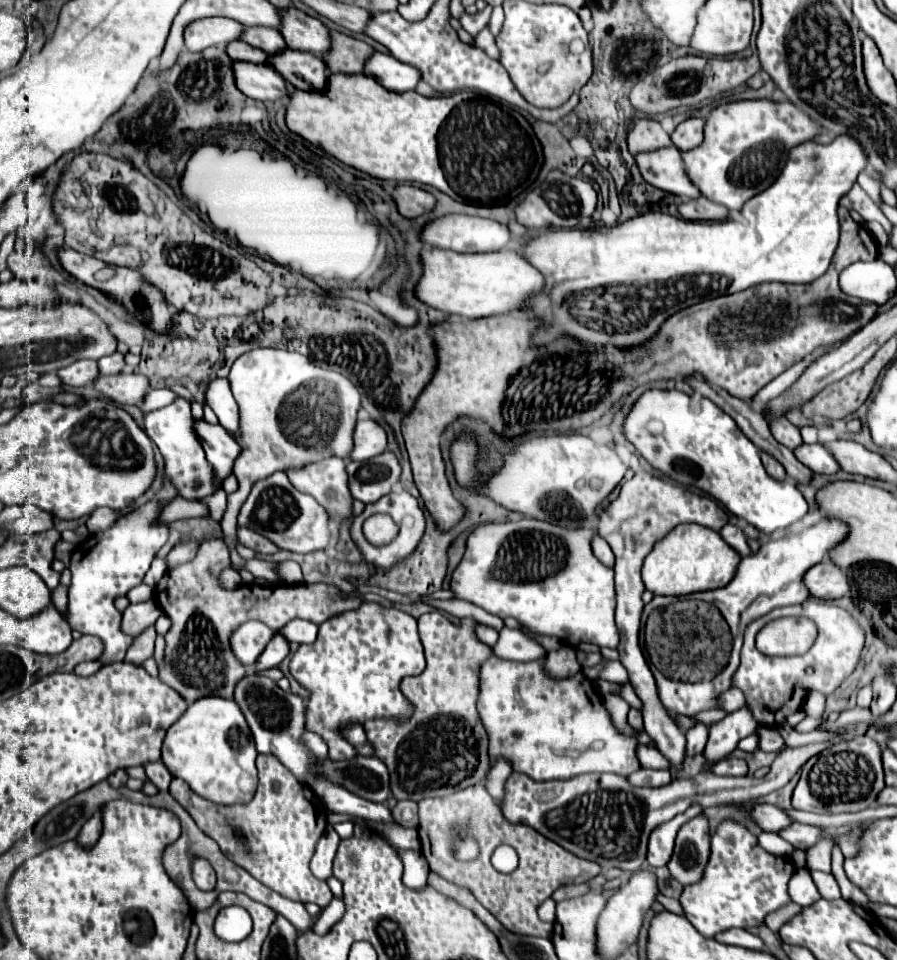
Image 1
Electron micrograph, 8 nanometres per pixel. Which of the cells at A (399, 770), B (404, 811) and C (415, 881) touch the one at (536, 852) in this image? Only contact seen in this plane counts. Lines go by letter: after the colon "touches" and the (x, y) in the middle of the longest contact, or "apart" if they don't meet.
A: touches (450, 793)
B: touches (418, 815)
C: touches (426, 860)

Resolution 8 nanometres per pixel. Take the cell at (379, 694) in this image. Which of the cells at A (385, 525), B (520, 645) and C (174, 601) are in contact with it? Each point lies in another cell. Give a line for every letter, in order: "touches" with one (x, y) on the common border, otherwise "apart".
A: apart
B: apart
C: touches (342, 613)

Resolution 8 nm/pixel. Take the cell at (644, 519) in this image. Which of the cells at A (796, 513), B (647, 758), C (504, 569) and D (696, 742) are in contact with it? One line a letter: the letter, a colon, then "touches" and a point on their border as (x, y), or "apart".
A: touches (697, 491)
B: touches (663, 755)
C: touches (615, 607)
D: touches (685, 744)

